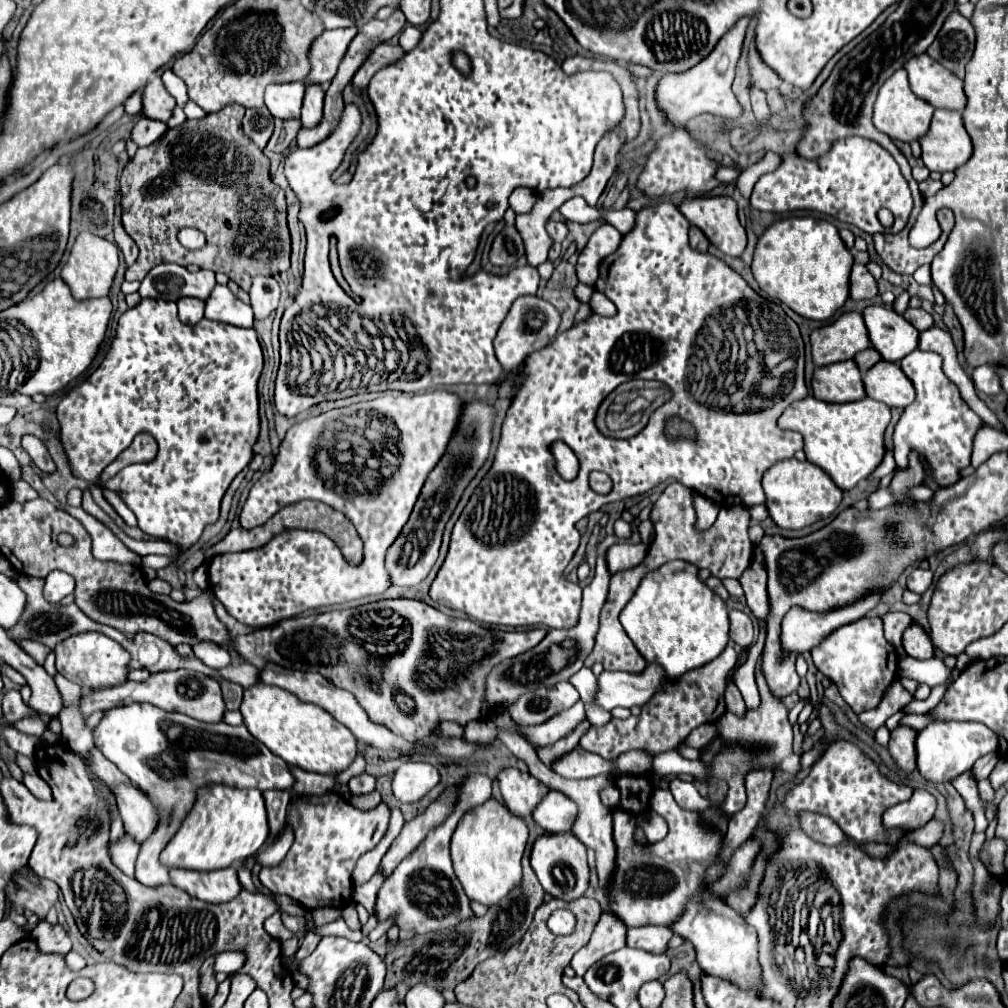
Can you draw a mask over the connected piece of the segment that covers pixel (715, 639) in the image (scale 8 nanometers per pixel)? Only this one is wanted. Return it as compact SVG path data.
M670 560L648 572L620 612L620 624L638 652L660 664L672 680L712 662L728 644L730 628L726 602L698 578L698 568L684 560Z

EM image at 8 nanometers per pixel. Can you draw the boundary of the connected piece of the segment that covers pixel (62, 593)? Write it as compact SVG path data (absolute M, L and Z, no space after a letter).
M54 570L48 574L46 586L44 586L44 598L48 598L48 602L58 604L62 598L66 598L72 592L74 592L74 578L70 574L60 570Z

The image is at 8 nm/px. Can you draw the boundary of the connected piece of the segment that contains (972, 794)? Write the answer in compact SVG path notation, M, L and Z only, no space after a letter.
M972 770L956 776L952 780L952 786L958 790L958 794L962 796L966 808L972 812L974 822L976 822L976 832L984 832L988 828L988 820L984 816L982 798L980 798L980 792L978 792L978 780L974 778Z

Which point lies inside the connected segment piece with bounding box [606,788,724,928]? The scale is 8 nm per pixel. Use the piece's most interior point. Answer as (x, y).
(650, 885)

